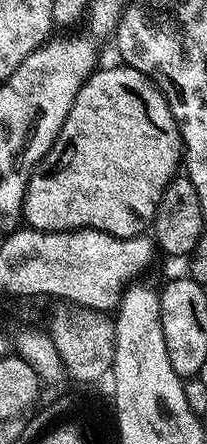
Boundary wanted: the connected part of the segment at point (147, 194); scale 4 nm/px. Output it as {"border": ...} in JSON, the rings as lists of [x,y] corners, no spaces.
{"border":[[[128,66],[121,68],[105,68],[94,71],[93,75],[85,81],[85,85],[79,90],[79,94],[73,99],[71,110],[51,146],[51,150],[37,163],[29,177],[29,185],[25,187],[25,206],[23,220],[30,228],[38,232],[71,232],[78,228],[94,228],[100,232],[106,232],[119,238],[131,238],[140,236],[150,231],[153,219],[157,213],[159,202],[167,190],[167,186],[178,175],[183,164],[183,145],[181,143],[181,131],[177,128],[175,118],[171,114],[169,104],[160,88],[150,77],[142,74],[139,70]]]}

